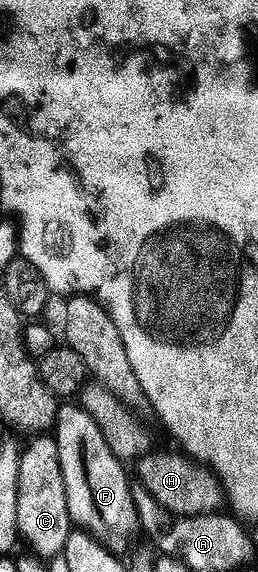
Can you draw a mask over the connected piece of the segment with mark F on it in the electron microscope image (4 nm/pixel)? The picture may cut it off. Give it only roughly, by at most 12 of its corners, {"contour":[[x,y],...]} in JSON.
{"contour":[[77,403],[53,436],[72,526],[116,555],[139,516],[124,462]]}

